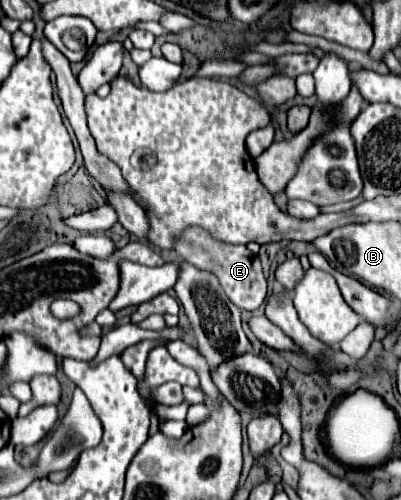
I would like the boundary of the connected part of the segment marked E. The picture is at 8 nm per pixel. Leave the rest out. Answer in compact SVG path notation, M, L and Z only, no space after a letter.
M189 227L183 231L183 235L177 239L175 251L191 265L205 269L205 271L213 271L219 277L219 283L223 287L223 291L227 293L227 297L239 307L239 309L247 309L247 311L255 311L267 297L267 279L263 277L261 271L261 261L257 255L253 255L247 247L243 245L227 245L221 241L211 239L203 229L197 227Z

